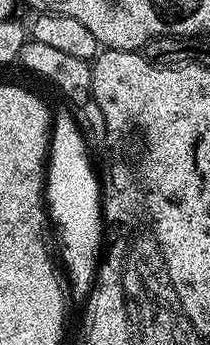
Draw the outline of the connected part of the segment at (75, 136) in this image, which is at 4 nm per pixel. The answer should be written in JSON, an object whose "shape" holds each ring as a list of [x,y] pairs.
{"shape":[[[61,104],[51,120],[49,153],[46,165],[45,197],[50,221],[55,222],[63,242],[61,256],[67,266],[67,280],[71,282],[70,295],[79,302],[88,299],[97,277],[104,241],[101,182],[97,180],[85,140],[77,126],[74,111]]]}

